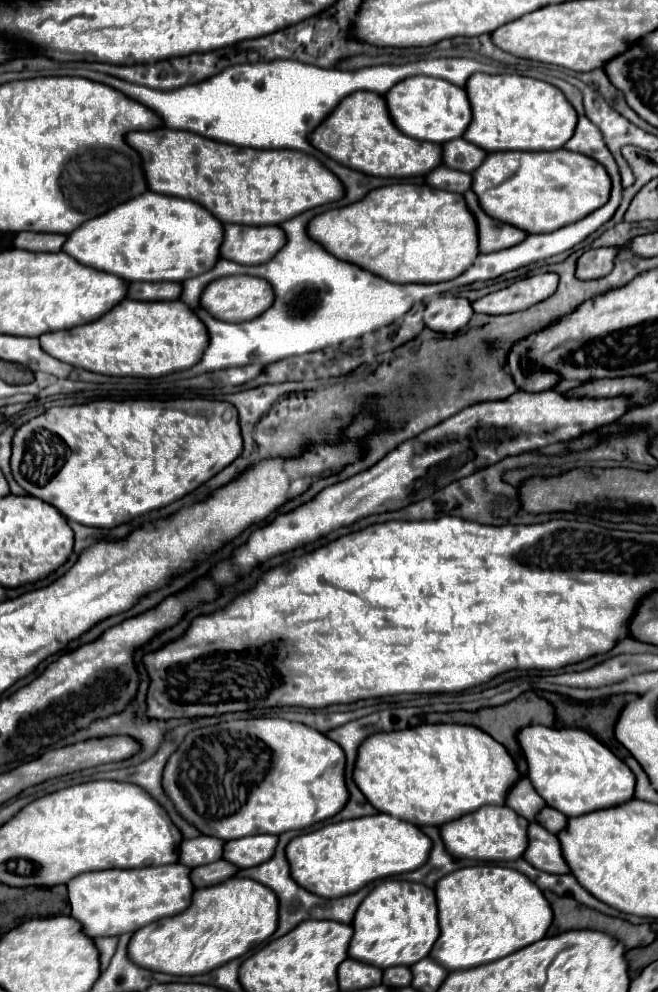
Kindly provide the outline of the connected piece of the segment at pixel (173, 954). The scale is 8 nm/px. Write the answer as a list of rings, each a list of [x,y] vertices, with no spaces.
[[[228,878],[222,884],[194,890],[194,898],[182,914],[136,930],[128,942],[128,958],[146,970],[172,976],[206,974],[254,950],[274,934],[276,924],[278,898],[270,888],[250,878]]]

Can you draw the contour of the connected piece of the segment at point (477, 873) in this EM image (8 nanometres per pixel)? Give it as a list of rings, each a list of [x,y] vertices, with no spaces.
[[[460,868],[438,880],[434,892],[438,900],[440,936],[428,956],[446,970],[474,968],[504,958],[540,940],[552,922],[552,910],[540,888],[512,868]]]

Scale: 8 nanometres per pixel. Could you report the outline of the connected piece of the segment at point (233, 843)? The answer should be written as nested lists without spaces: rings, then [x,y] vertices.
[[[256,834],[230,840],[224,844],[222,858],[234,864],[236,868],[252,868],[266,862],[266,858],[272,858],[276,842],[278,836],[272,834]]]

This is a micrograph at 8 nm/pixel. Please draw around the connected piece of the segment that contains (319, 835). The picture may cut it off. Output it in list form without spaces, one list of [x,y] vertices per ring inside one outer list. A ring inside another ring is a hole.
[[[374,814],[334,822],[310,834],[296,836],[286,846],[286,858],[290,858],[290,874],[294,874],[298,886],[306,886],[306,890],[322,898],[340,898],[360,890],[372,880],[424,866],[430,848],[430,838],[414,824],[392,818],[390,814]]]

